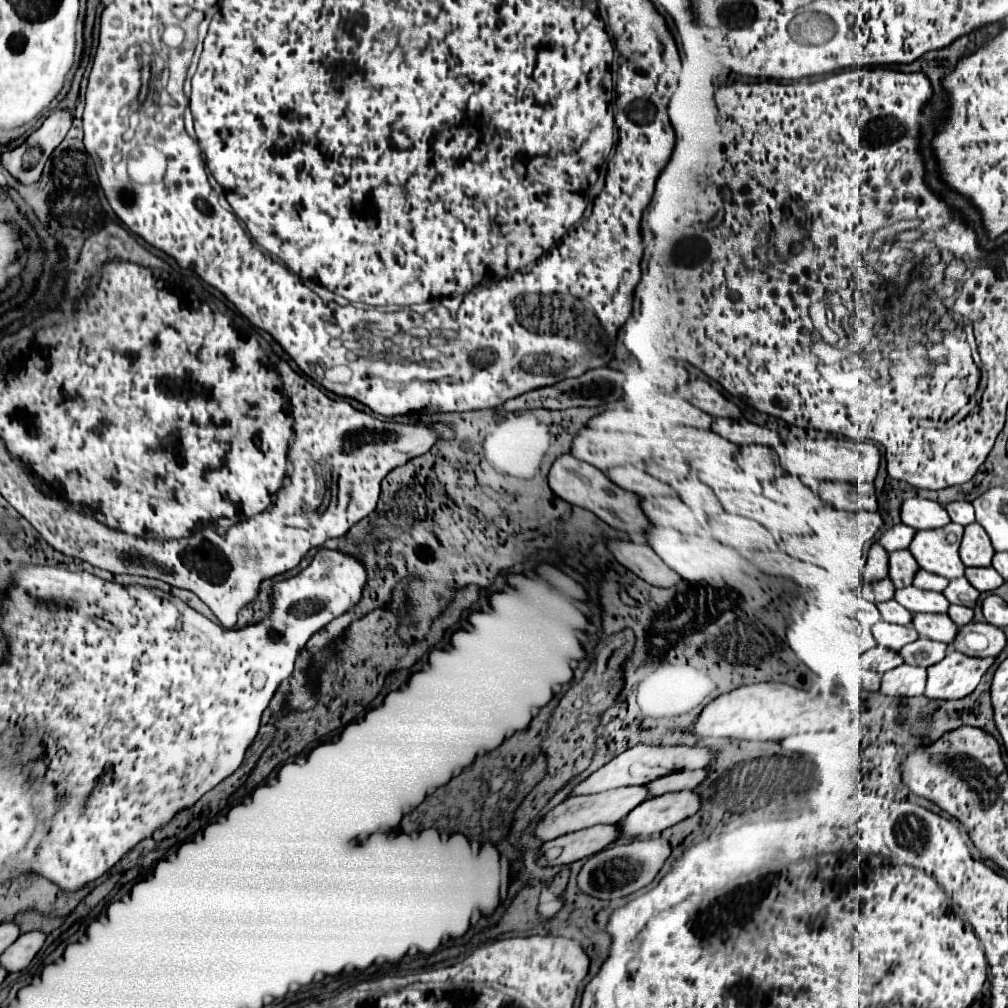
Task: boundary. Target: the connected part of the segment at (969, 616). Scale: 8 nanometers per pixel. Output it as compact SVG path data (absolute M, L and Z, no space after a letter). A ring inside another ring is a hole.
M950 605L948 615L952 617L952 621L956 625L968 625L974 619L974 611L970 607L962 607L962 605Z

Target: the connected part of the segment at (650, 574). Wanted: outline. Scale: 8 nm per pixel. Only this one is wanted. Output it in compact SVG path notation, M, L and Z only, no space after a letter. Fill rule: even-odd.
M608 541L608 547L616 555L618 563L622 563L626 569L630 569L650 585L668 589L670 585L684 581L680 575L672 573L672 569L668 569L668 565L664 565L664 561L660 561L660 557L656 557L654 549L650 549L648 545L632 541Z

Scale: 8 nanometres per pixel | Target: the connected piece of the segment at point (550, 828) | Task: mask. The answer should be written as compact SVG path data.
M640 785L640 787L620 787L620 789L610 789L604 793L596 793L596 795L580 795L580 797L568 797L564 803L560 803L558 807L554 807L552 811L548 811L548 815L540 821L536 835L542 841L550 841L556 839L560 835L572 833L572 831L580 831L598 823L618 823L622 821L636 805L640 805L642 801L648 799L648 787Z

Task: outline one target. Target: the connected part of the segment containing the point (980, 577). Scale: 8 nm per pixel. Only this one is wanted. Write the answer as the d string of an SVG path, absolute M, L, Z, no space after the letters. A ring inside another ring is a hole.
M968 567L966 569L966 579L980 593L990 593L1004 583L1004 579L992 567Z

